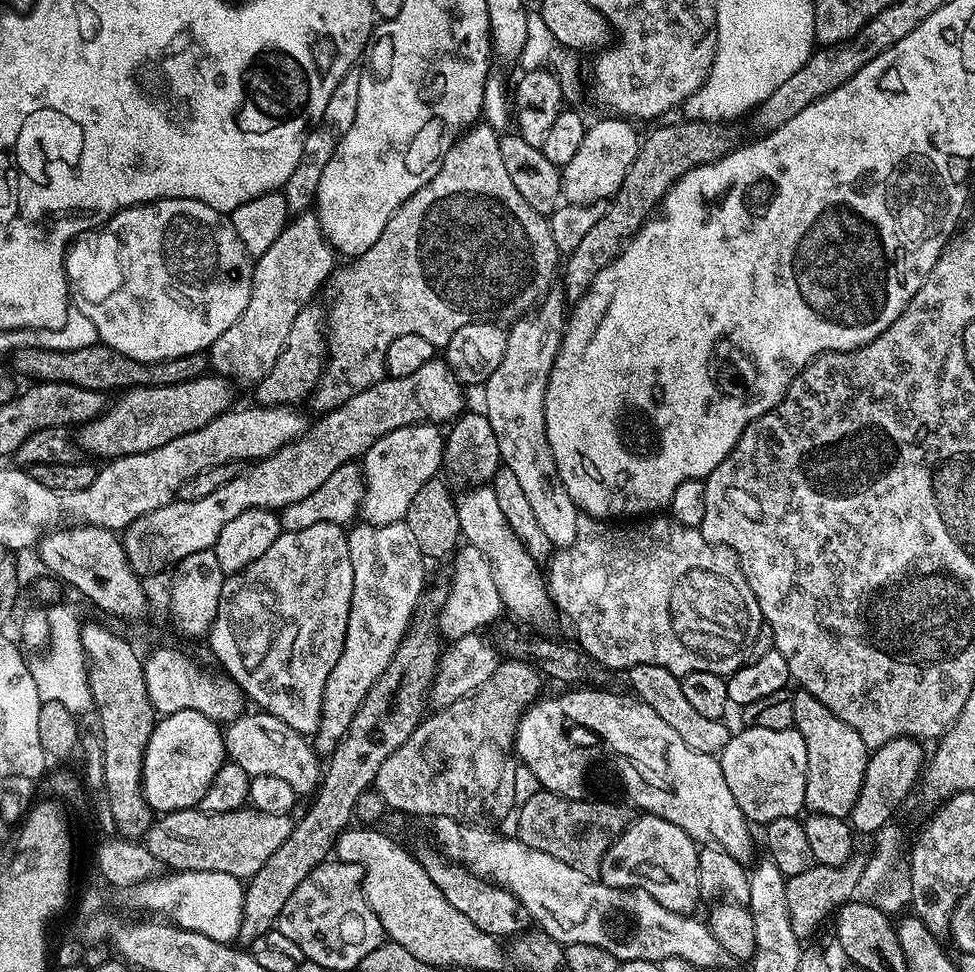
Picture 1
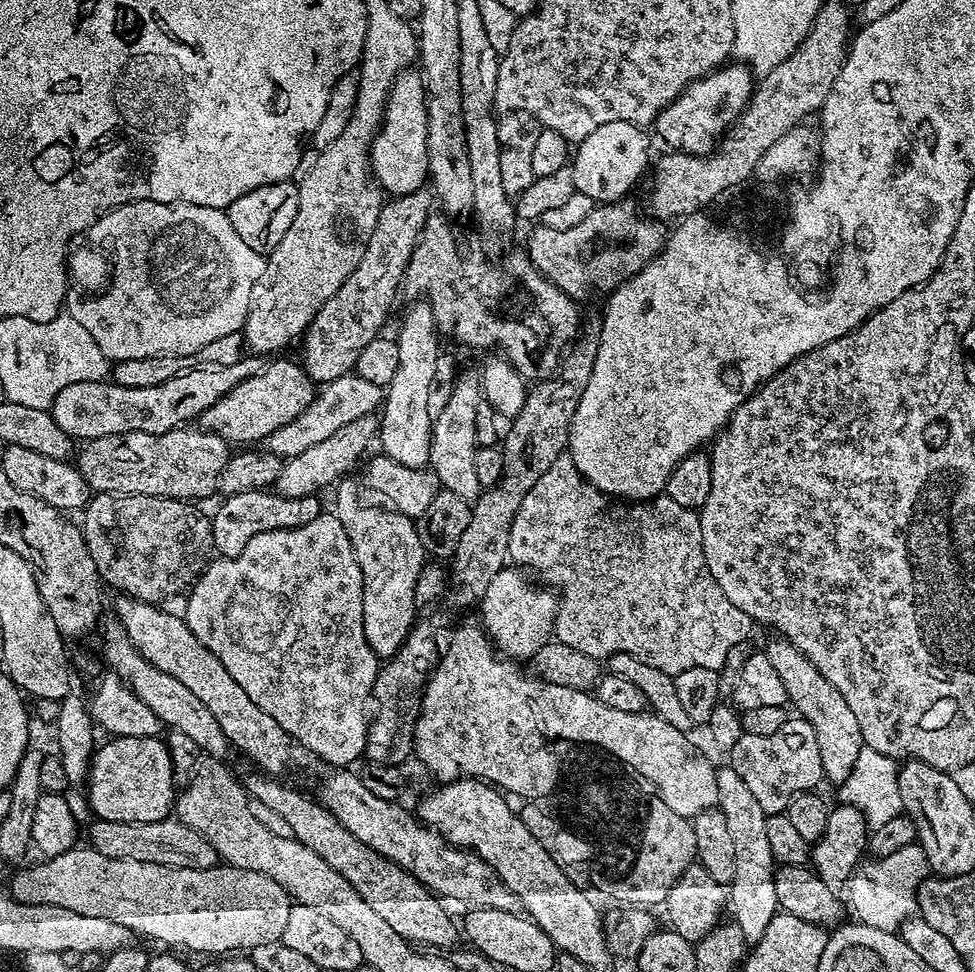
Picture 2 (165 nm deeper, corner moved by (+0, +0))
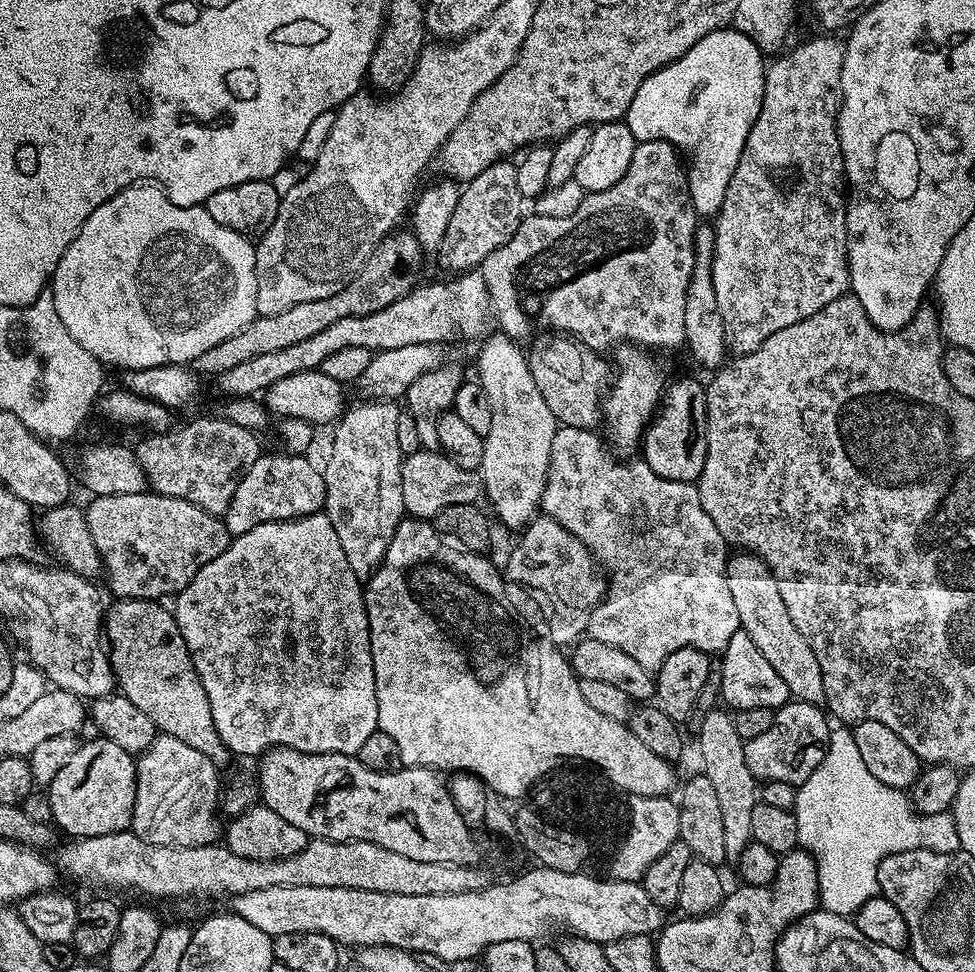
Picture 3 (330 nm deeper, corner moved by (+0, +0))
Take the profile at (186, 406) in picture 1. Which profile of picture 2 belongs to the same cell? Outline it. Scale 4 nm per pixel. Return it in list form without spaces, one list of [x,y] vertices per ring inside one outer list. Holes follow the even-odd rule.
[[[272,358],[272,360],[261,367],[260,372],[246,378],[244,382],[238,382],[236,386],[230,389],[222,398],[218,398],[218,402],[214,402],[210,407],[201,412],[198,417],[199,427],[205,428],[208,432],[218,434],[226,441],[236,446],[250,446],[255,442],[263,441],[276,430],[278,426],[284,426],[286,422],[290,422],[308,408],[310,402],[316,396],[318,391],[317,385],[308,377],[304,365],[292,360],[276,360],[280,358]]]

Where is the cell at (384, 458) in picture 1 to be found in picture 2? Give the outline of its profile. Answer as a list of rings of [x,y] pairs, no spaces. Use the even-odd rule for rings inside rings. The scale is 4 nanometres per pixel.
[[[420,298],[417,304],[412,304],[404,312],[400,320],[400,333],[395,333],[394,339],[398,346],[398,371],[386,386],[386,395],[382,400],[382,413],[378,420],[378,444],[381,444],[383,455],[394,458],[394,462],[402,462],[404,466],[422,468],[428,464],[430,458],[430,444],[432,442],[432,417],[430,410],[426,410],[427,390],[434,379],[436,359],[442,354],[442,348],[436,345],[438,329],[432,308],[427,299]]]

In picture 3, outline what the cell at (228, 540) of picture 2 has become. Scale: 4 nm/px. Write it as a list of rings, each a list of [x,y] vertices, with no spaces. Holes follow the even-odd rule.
[[[276,450],[273,456],[260,455],[254,466],[244,472],[222,517],[229,537],[246,534],[246,530],[254,530],[254,526],[262,526],[266,522],[297,520],[321,511],[324,507],[324,474],[308,459],[307,455],[290,456],[283,450]]]

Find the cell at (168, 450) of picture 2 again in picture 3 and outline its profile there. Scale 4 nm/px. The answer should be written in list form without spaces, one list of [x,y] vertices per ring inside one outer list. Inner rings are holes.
[[[204,416],[181,428],[172,426],[145,435],[148,437],[140,445],[135,445],[134,451],[151,491],[194,502],[194,506],[202,506],[210,514],[223,517],[230,506],[230,498],[234,498],[234,490],[238,490],[238,482],[262,455],[262,448],[257,433],[216,416]]]

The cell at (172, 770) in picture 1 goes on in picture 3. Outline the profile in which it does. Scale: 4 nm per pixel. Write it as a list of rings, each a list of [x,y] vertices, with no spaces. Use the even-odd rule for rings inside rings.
[[[95,738],[81,743],[47,785],[52,824],[68,838],[123,832],[131,825],[136,797],[136,760],[118,742]]]

